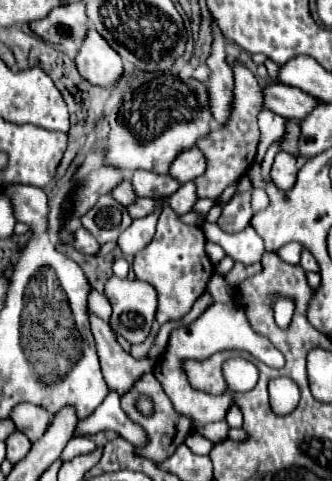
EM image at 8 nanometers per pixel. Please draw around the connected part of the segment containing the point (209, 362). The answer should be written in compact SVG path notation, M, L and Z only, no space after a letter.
M219 351L215 357L209 357L203 361L191 361L191 359L183 361L181 367L183 367L187 379L191 381L193 389L199 389L203 393L213 393L213 395L225 395L225 393L229 393L229 387L223 379L221 365L229 357L251 359L251 355L245 351Z

